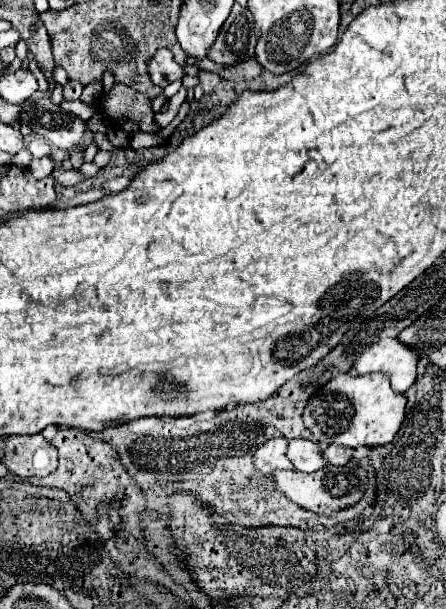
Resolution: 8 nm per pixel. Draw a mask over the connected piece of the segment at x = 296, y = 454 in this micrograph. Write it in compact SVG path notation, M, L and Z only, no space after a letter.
M290 440L288 446L288 458L300 472L316 472L320 468L328 466L328 460L322 456L322 446L312 440Z

